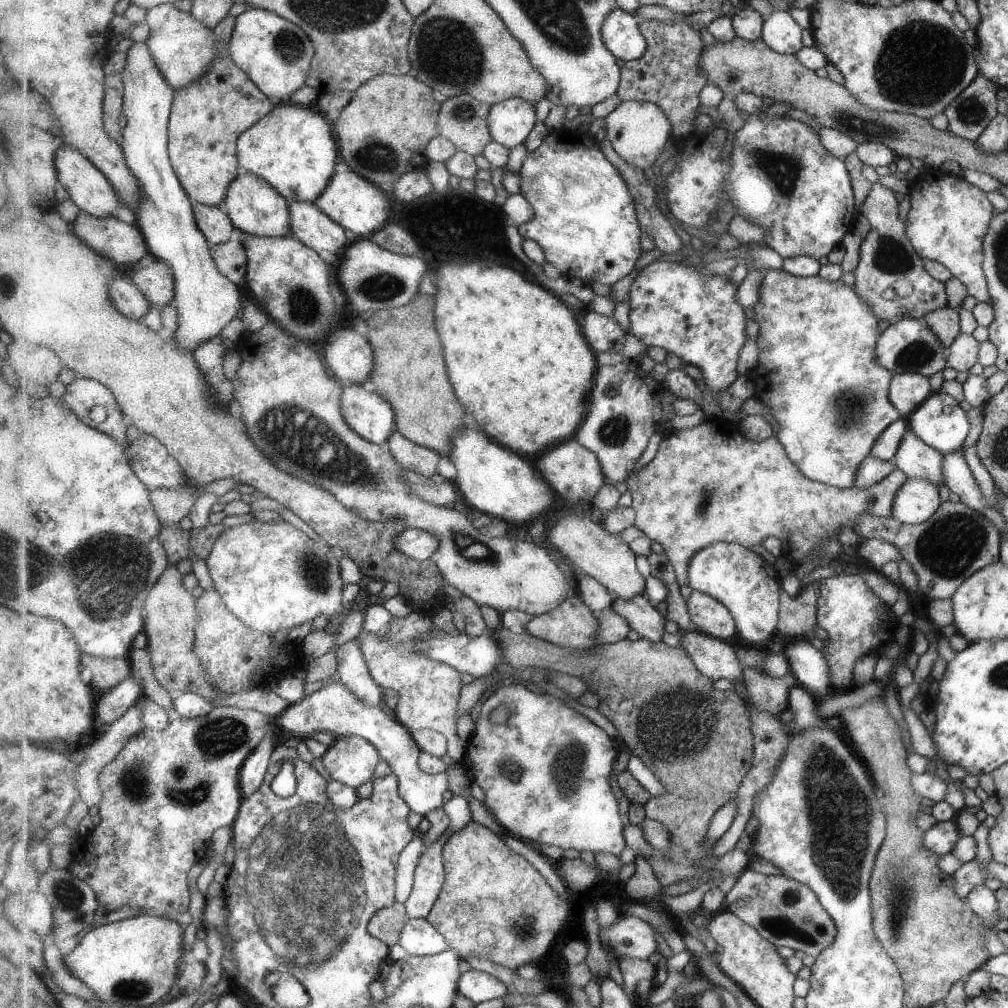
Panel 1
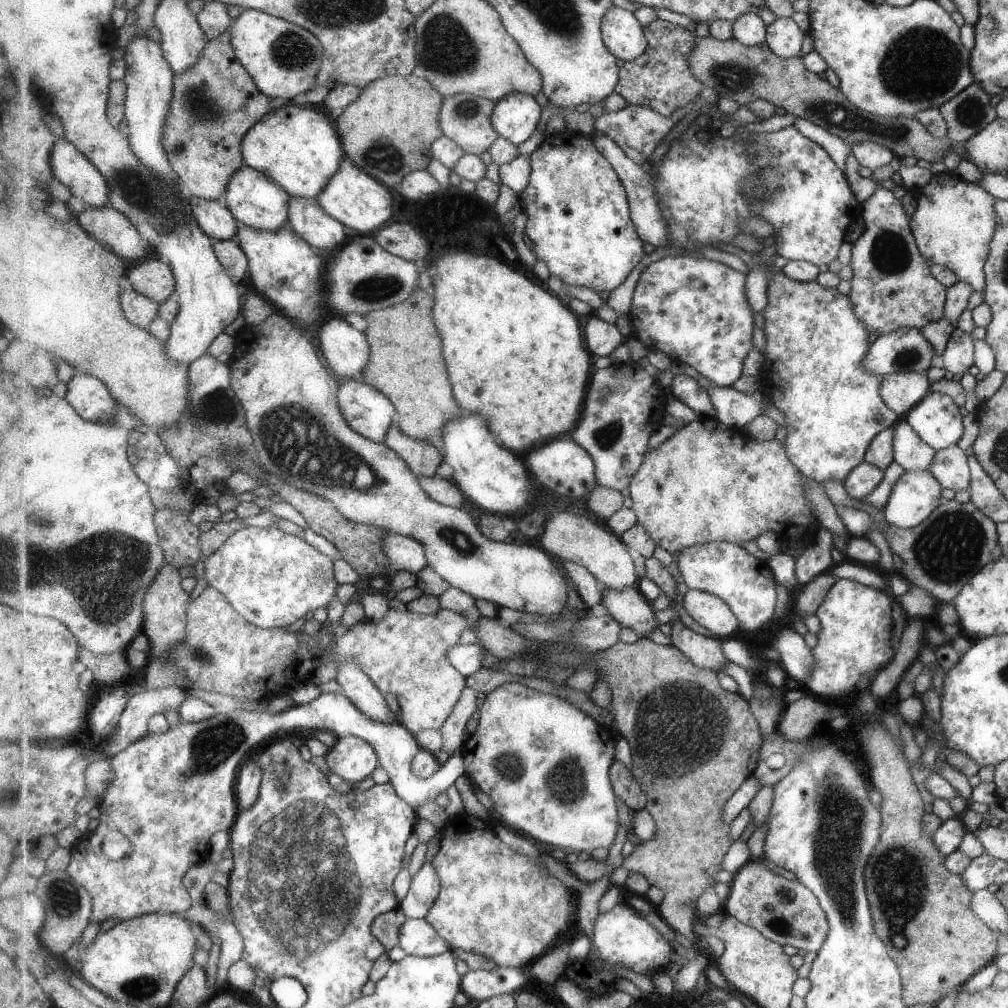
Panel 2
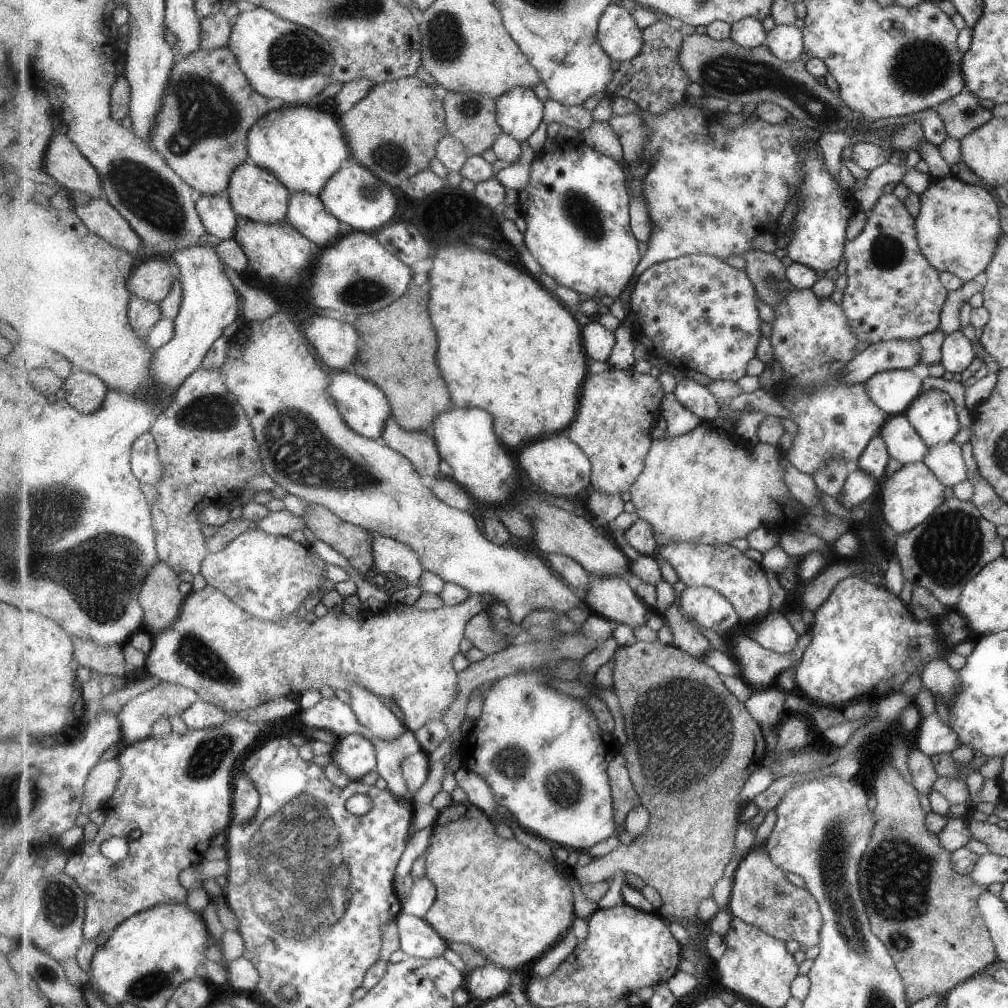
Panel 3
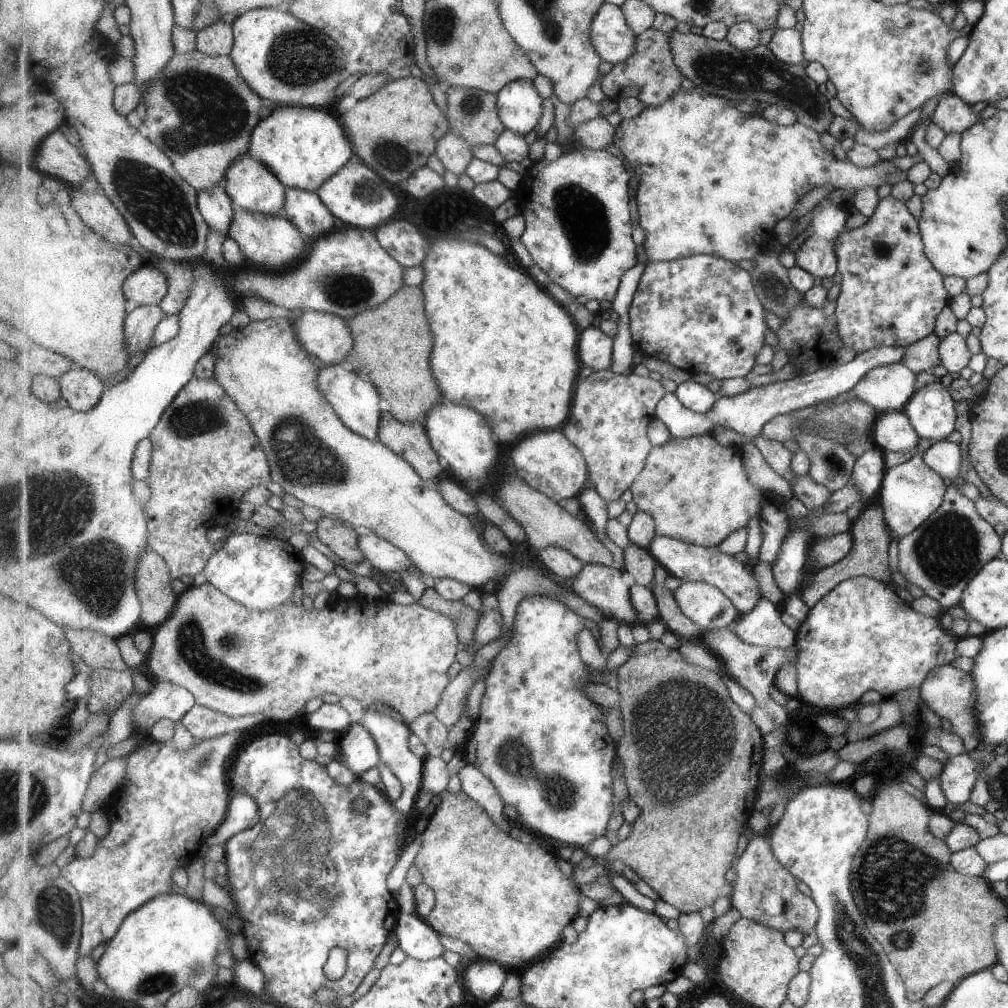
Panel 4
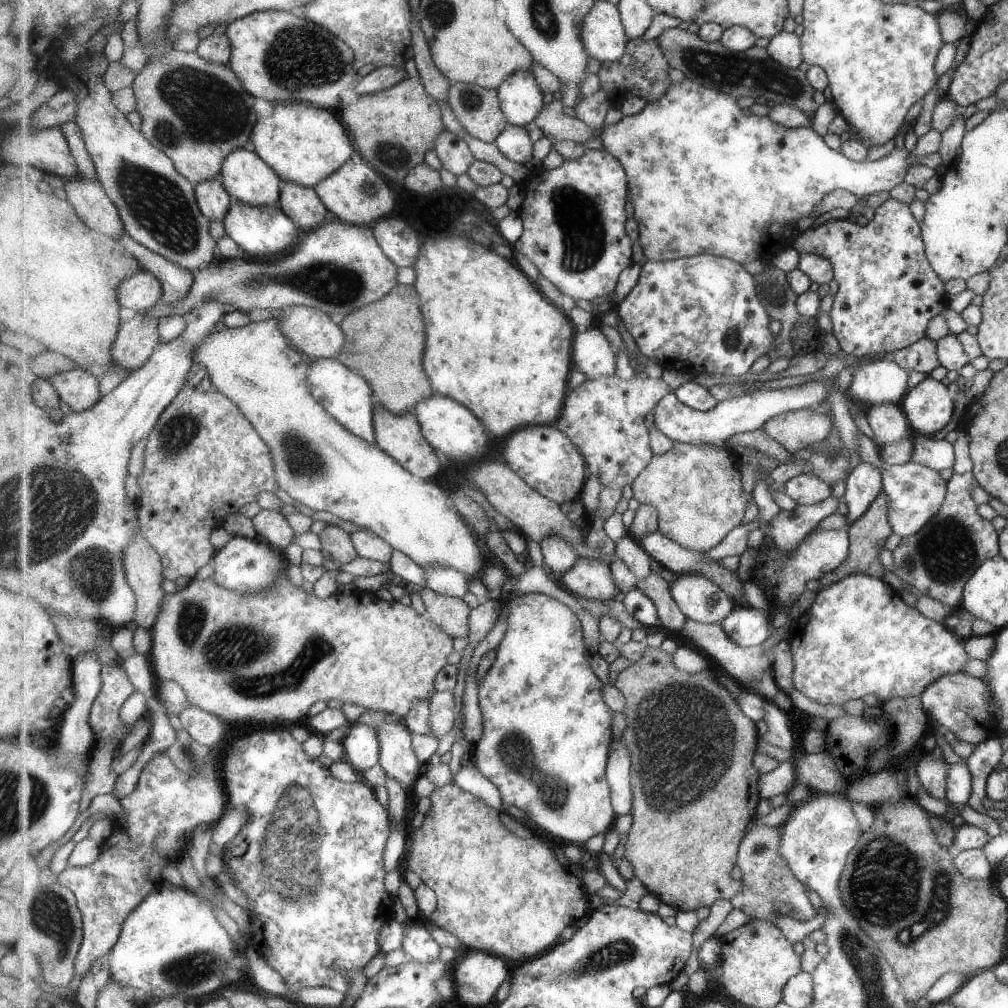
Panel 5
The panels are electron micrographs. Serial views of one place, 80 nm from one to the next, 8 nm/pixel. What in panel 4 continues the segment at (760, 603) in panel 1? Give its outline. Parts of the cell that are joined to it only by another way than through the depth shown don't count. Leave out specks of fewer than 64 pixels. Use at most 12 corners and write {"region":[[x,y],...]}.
{"region":[[657,535],[649,551],[683,582],[720,588],[741,615],[762,596],[754,568],[719,547]]}

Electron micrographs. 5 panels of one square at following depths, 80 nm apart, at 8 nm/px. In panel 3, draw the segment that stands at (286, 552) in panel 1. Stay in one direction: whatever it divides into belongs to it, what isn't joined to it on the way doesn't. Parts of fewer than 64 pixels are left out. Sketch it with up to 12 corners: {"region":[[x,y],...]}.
{"region":[[247,530],[201,574],[277,622],[321,590],[326,564],[290,537]]}

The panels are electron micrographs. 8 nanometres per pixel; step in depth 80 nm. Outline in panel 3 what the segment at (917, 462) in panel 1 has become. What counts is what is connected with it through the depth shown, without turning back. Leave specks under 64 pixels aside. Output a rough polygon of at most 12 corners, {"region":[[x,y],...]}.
{"region":[[904,413],[890,415],[877,434],[890,457],[922,462],[928,446]]}

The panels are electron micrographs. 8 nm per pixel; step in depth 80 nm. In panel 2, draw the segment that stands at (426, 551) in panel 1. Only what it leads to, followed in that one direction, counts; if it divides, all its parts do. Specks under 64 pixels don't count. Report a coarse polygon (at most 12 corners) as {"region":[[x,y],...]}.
{"region":[[391,533],[383,547],[394,573],[427,565],[416,538]]}

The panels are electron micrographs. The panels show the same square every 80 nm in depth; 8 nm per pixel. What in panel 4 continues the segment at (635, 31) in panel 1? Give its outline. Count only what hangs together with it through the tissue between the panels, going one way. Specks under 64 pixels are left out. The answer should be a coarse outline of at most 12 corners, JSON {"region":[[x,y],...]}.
{"region":[[607,3],[592,22],[605,62],[627,60],[637,35],[620,6]]}

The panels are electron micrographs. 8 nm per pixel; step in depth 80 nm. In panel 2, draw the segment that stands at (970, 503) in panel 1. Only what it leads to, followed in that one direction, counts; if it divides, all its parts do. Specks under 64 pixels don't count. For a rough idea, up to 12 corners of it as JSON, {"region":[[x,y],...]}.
{"region":[[956,445],[935,451],[928,470],[942,488],[968,490],[970,470]]}

